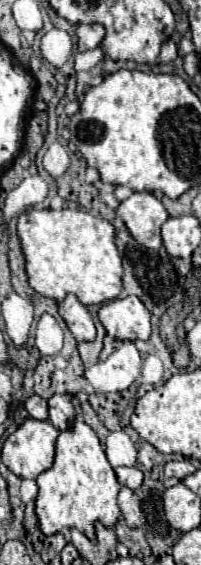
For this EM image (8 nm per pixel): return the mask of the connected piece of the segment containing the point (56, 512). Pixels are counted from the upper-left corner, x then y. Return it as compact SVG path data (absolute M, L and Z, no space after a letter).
M76 421L70 431L62 431L58 435L56 461L48 471L38 475L36 483L36 515L42 533L48 537L74 527L94 539L96 521L100 521L104 527L114 527L120 517L120 507L116 501L120 483L112 465L106 459L98 435L84 421Z

